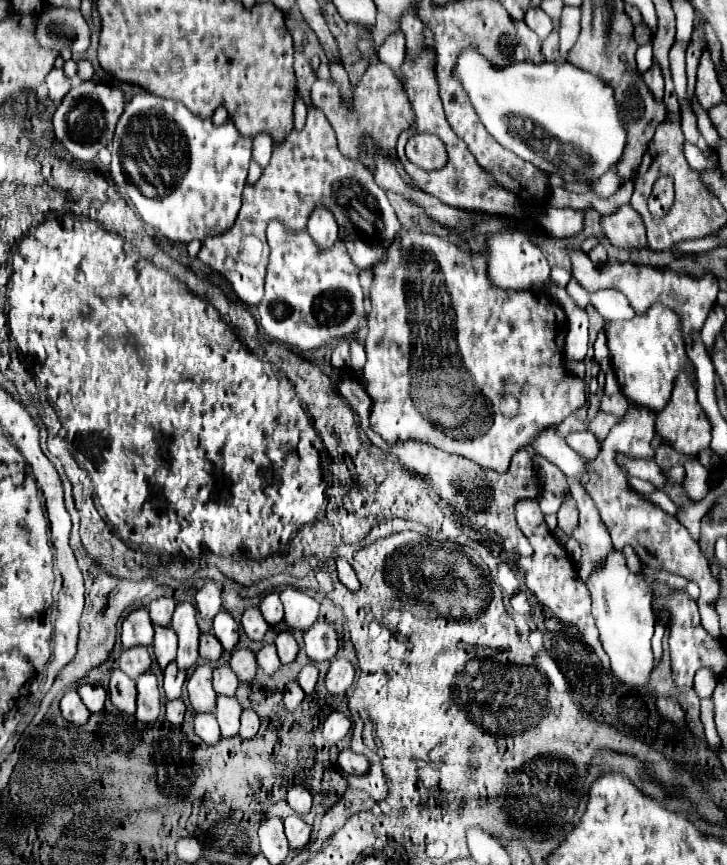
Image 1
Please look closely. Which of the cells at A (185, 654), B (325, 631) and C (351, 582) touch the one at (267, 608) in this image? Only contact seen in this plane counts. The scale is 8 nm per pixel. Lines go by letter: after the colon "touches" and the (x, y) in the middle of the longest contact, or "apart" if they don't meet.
A: apart
B: apart
C: apart

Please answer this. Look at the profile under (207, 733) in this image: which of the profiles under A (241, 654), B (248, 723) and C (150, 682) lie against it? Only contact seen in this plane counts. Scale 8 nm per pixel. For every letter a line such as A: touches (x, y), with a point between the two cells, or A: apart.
A: apart
B: apart
C: apart

